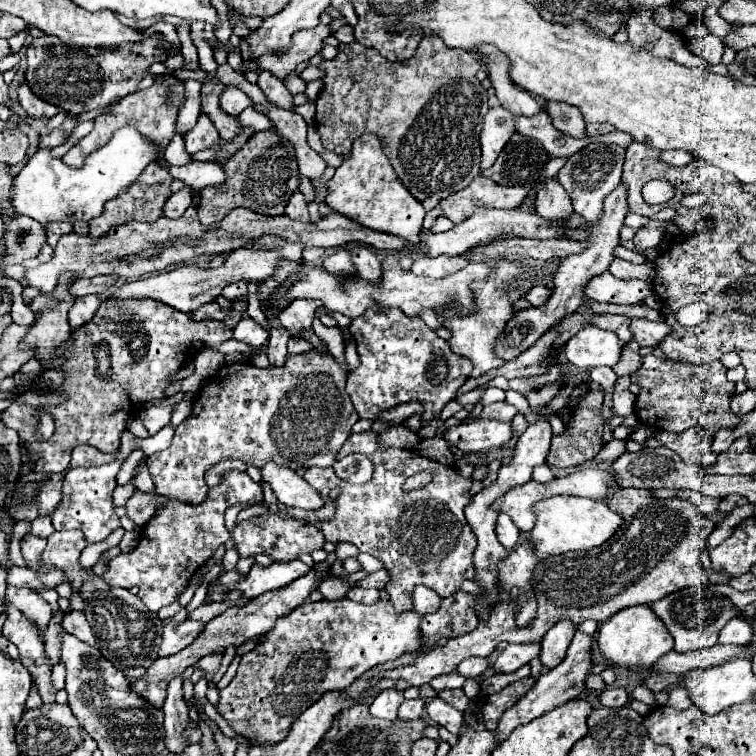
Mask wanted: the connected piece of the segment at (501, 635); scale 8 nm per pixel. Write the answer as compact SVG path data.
M617 488L607 504L623 518L623 524L605 544L585 552L547 556L533 570L537 616L529 628L517 628L513 600L503 600L495 604L487 624L479 622L477 630L451 638L445 646L421 654L413 666L395 668L381 676L393 680L403 678L413 686L423 686L435 676L453 672L461 660L471 656L491 656L493 648L503 640L519 644L541 642L543 634L561 620L571 620L575 626L585 620L605 622L621 608L651 604L681 588L707 584L707 576L699 564L699 554L709 536L709 522L695 504L679 498L657 500L651 498L649 490L641 488Z

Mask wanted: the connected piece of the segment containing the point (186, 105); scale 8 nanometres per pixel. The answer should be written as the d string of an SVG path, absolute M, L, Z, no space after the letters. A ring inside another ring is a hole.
M187 80L185 82L185 100L183 100L181 112L177 116L177 132L181 136L195 126L195 122L201 114L199 90L201 90L201 82L197 82L197 80Z

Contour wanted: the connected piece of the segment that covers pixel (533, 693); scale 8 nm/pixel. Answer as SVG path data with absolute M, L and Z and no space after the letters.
M575 632L573 636L573 642L571 642L571 650L567 654L567 658L553 670L549 670L547 674L543 674L537 684L529 690L527 696L523 696L513 708L509 708L501 720L499 720L499 726L497 726L497 746L519 726L519 724L525 724L525 722L531 722L543 714L547 714L549 710L557 708L559 704L565 704L573 698L577 698L583 690L585 690L585 678L591 674L593 670L593 662L591 662L591 642L593 642L593 636L585 634L585 632Z

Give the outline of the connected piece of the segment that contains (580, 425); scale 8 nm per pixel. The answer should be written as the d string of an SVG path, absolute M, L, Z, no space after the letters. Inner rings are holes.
M587 390L587 394L581 398L579 406L571 410L569 424L563 434L553 436L551 450L547 454L547 464L557 468L571 468L579 466L583 462L589 462L597 456L597 452L603 448L603 416L601 416L601 404L603 404L603 392L601 390Z

